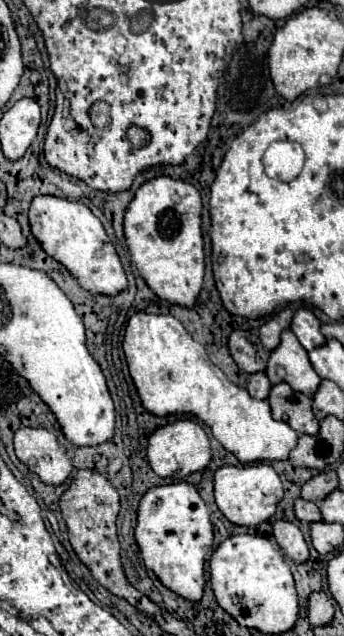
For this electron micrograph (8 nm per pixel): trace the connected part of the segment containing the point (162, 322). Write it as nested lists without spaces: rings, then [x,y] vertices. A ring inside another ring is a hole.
[[[144,311],[134,313],[126,323],[122,349],[142,407],[152,415],[196,415],[210,427],[214,439],[226,451],[234,453],[240,463],[288,459],[288,453],[296,447],[298,433],[288,423],[274,421],[266,399],[252,399],[244,387],[234,385],[176,317]]]

